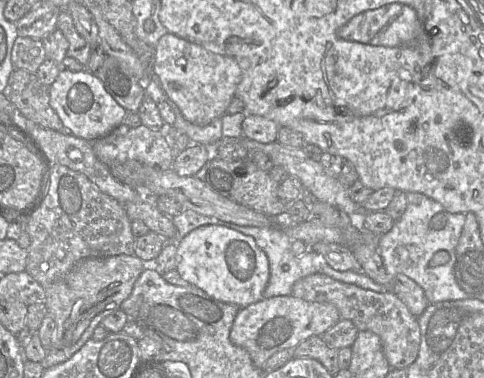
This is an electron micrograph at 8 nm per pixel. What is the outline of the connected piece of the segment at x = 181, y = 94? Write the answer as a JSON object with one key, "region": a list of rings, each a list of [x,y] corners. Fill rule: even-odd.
{"region":[[[169,32],[154,47],[152,74],[183,117],[199,126],[206,126],[227,113],[243,76],[235,58],[212,52]]]}

